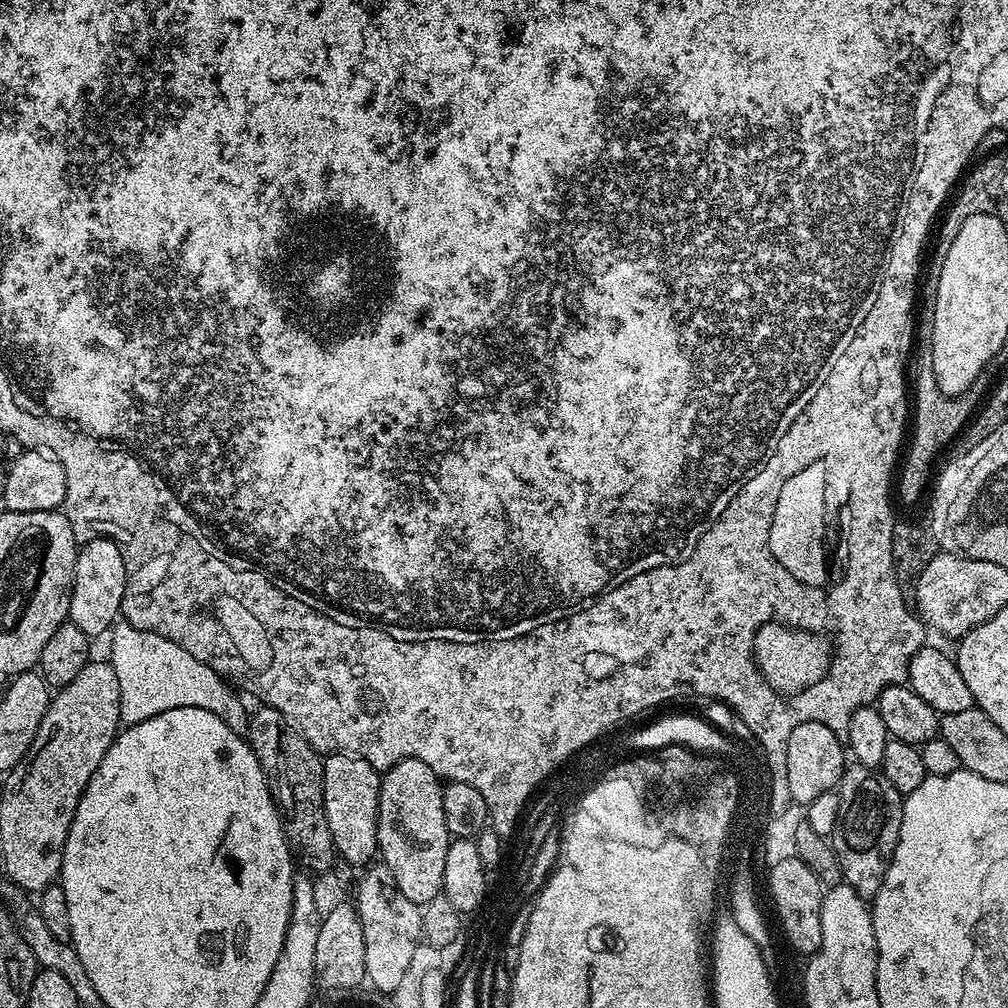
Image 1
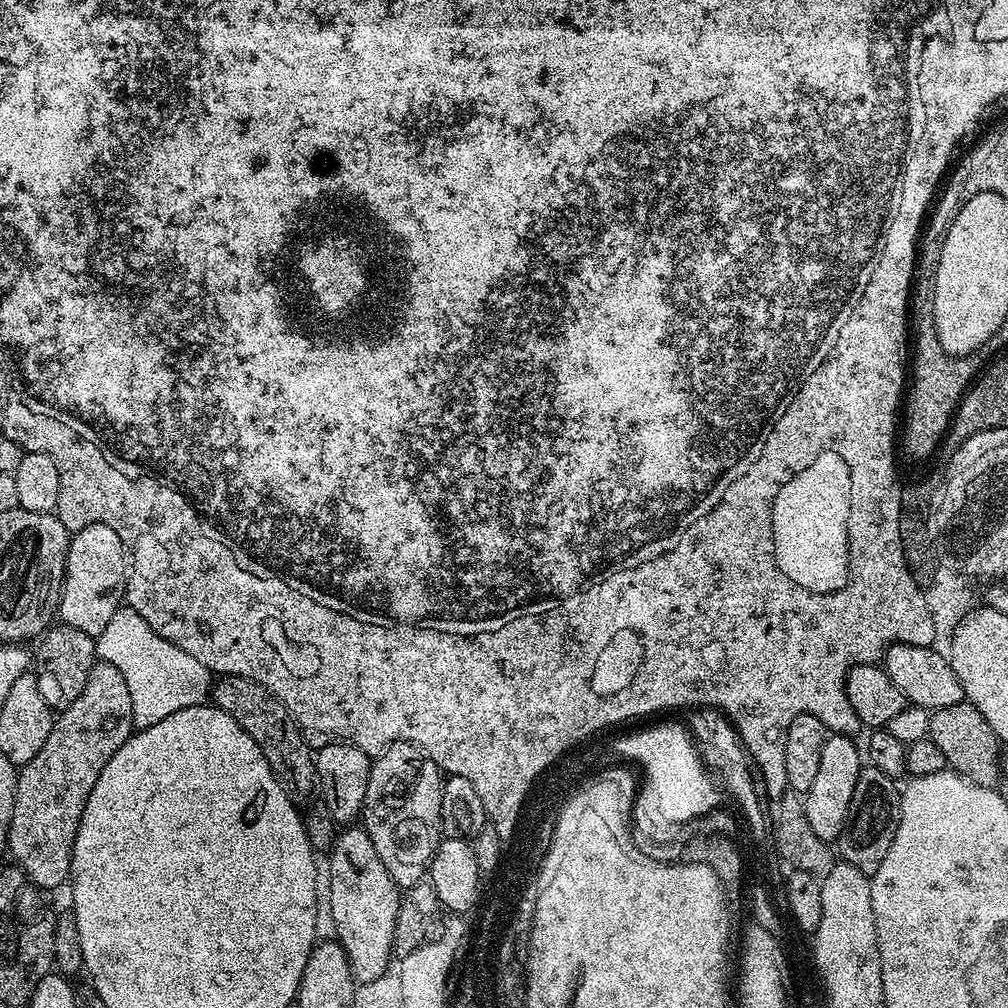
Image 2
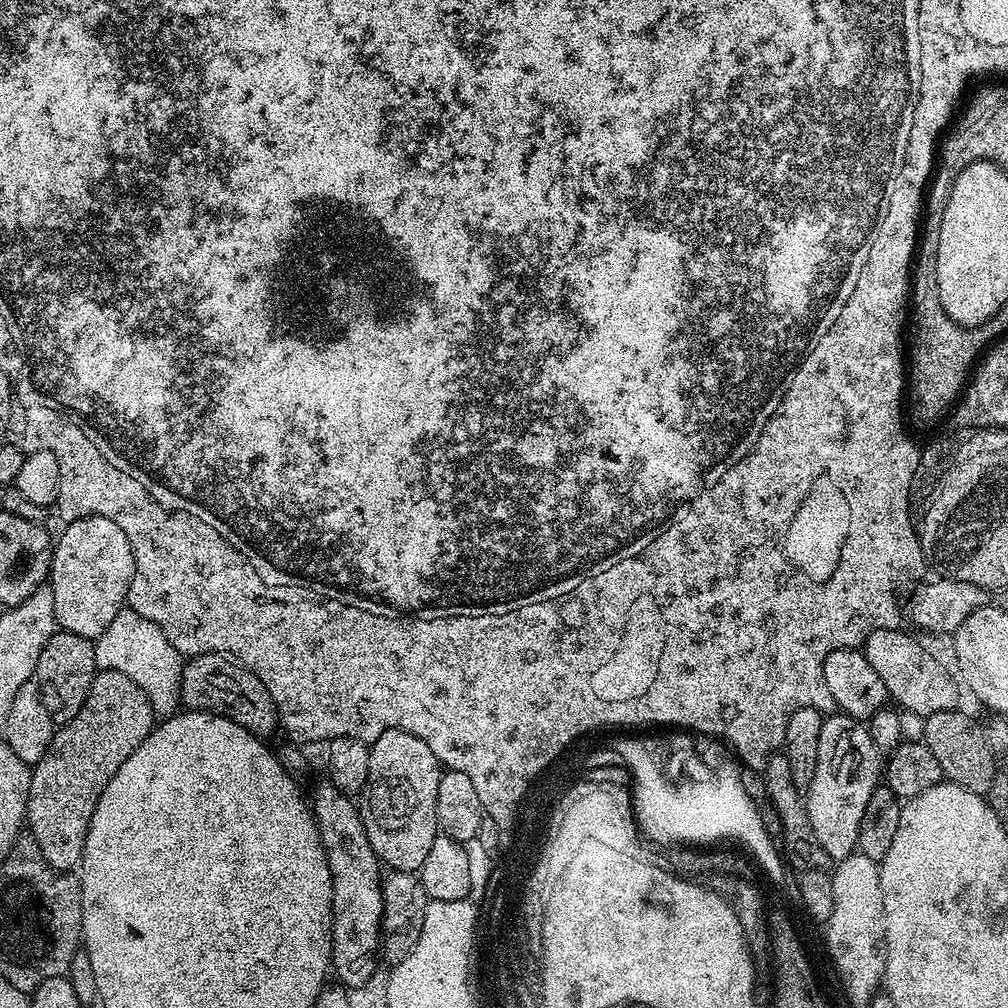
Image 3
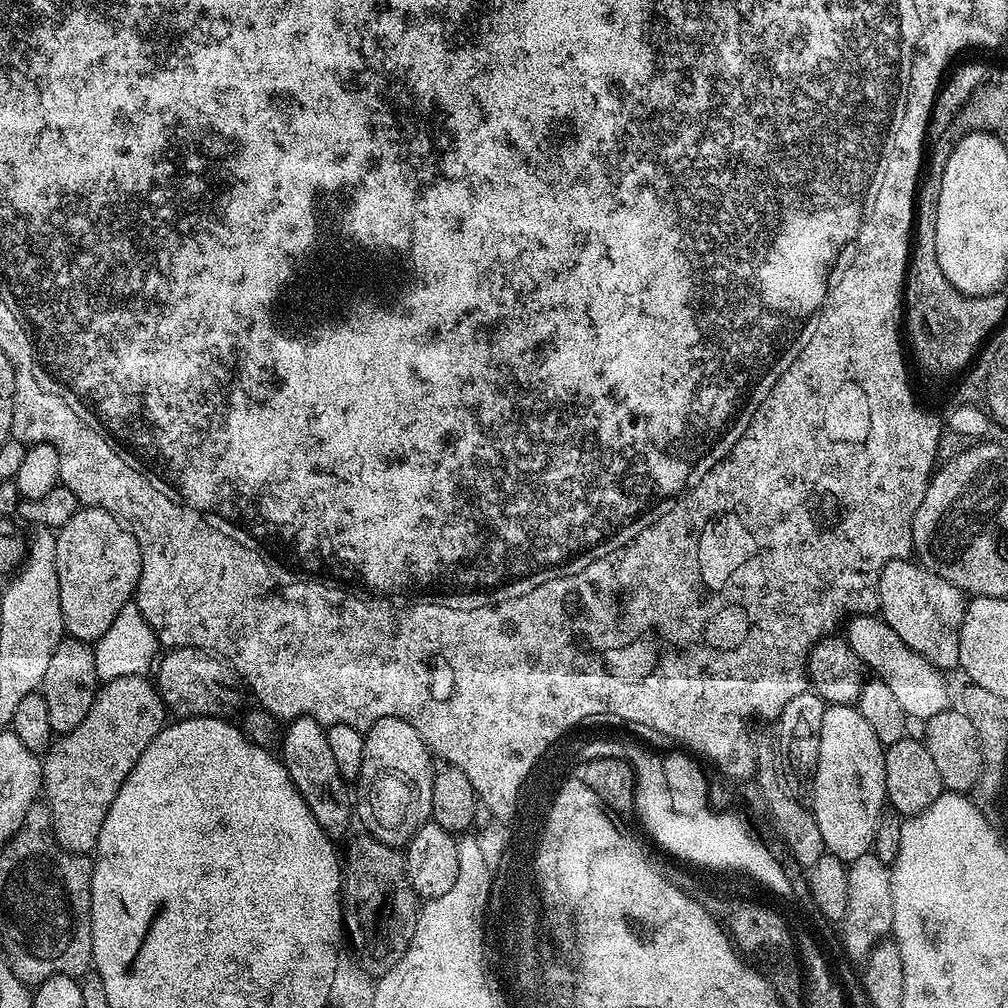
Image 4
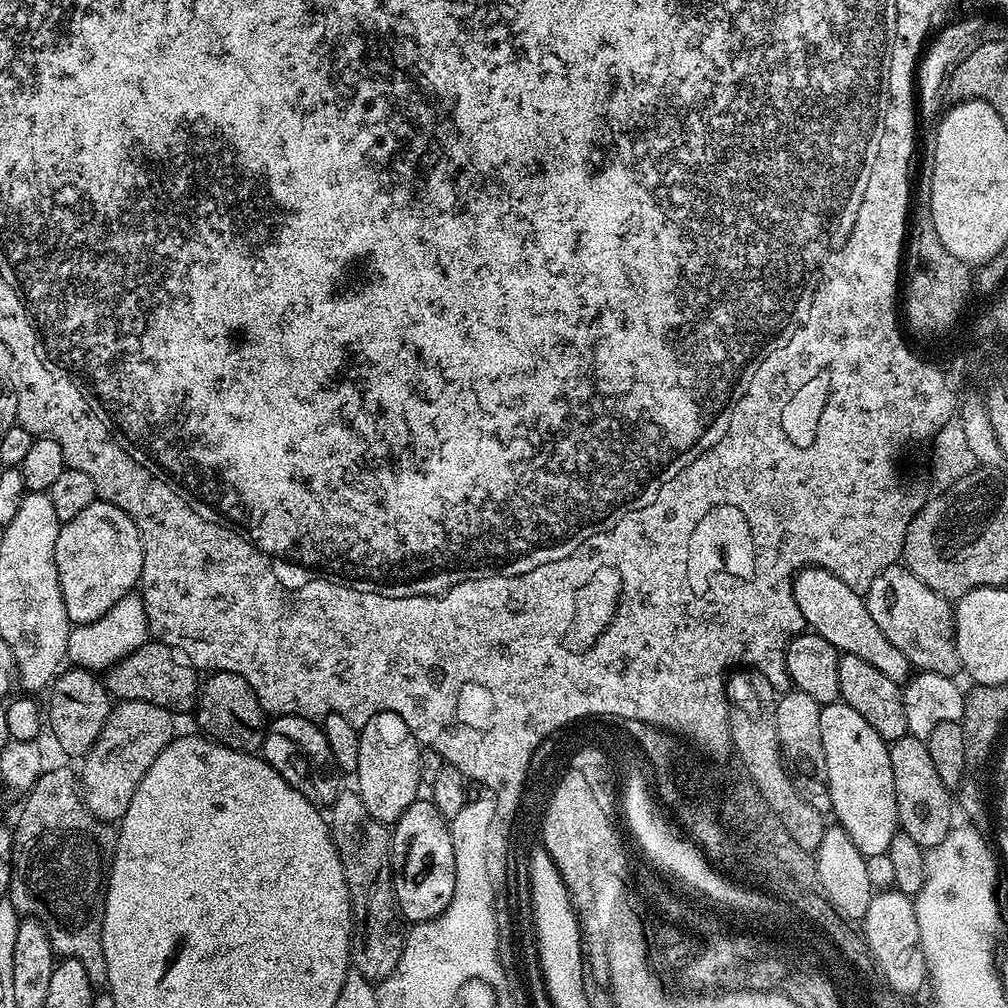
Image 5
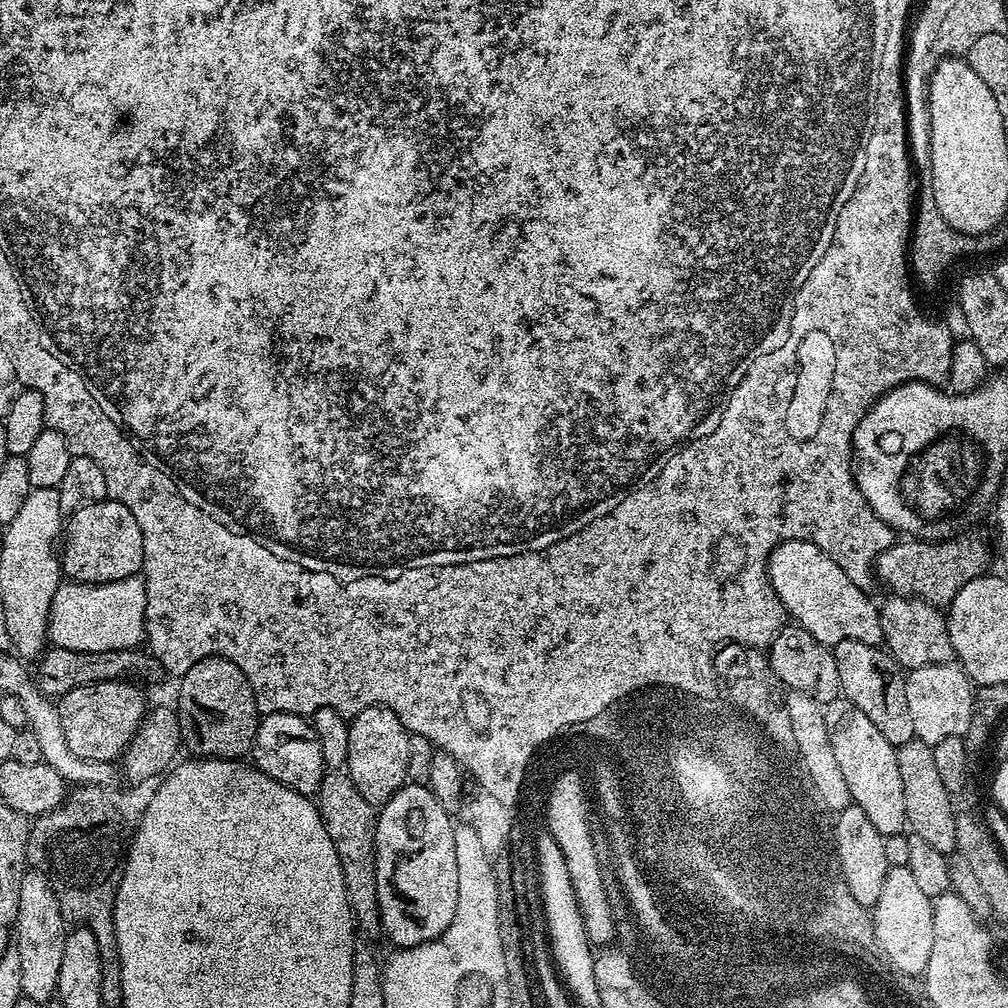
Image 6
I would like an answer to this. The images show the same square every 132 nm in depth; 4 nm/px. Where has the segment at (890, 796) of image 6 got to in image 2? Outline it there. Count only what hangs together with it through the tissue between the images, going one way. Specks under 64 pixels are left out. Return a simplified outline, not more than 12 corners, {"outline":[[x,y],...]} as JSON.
{"outline":[[850,736],[822,746],[806,822],[827,842],[840,831],[860,777]]}

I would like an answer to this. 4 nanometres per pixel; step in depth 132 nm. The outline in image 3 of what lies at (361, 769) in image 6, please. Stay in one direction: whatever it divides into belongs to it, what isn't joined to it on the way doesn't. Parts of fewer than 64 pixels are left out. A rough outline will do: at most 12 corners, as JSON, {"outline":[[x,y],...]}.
{"outline":[[420,736],[372,741],[358,800],[381,865],[419,873],[442,765]]}

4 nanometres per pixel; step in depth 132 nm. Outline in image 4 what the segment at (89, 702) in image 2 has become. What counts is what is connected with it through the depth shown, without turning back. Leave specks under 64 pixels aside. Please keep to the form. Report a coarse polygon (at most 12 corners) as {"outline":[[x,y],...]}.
{"outline":[[148,676],[97,691],[42,756],[62,847],[95,853],[110,802],[166,727]]}

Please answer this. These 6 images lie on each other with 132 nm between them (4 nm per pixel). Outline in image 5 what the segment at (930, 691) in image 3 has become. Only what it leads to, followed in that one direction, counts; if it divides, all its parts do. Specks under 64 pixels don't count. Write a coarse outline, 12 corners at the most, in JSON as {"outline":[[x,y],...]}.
{"outline":[[802,568],[792,593],[805,625],[837,652],[913,675],[878,630],[864,596],[824,568]]}

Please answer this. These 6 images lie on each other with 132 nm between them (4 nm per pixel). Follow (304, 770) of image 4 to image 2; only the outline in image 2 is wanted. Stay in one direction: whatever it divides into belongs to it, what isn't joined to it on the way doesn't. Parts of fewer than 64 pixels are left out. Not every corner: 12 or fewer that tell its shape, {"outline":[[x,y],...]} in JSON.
{"outline":[[364,827],[328,856],[328,912],[353,978],[389,971],[402,892]]}

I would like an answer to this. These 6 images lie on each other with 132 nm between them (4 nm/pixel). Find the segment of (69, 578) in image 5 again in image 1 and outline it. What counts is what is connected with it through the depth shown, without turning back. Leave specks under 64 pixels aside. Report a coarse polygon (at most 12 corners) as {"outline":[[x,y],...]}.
{"outline":[[98,536],[76,554],[68,620],[88,637],[121,615],[124,552]]}

